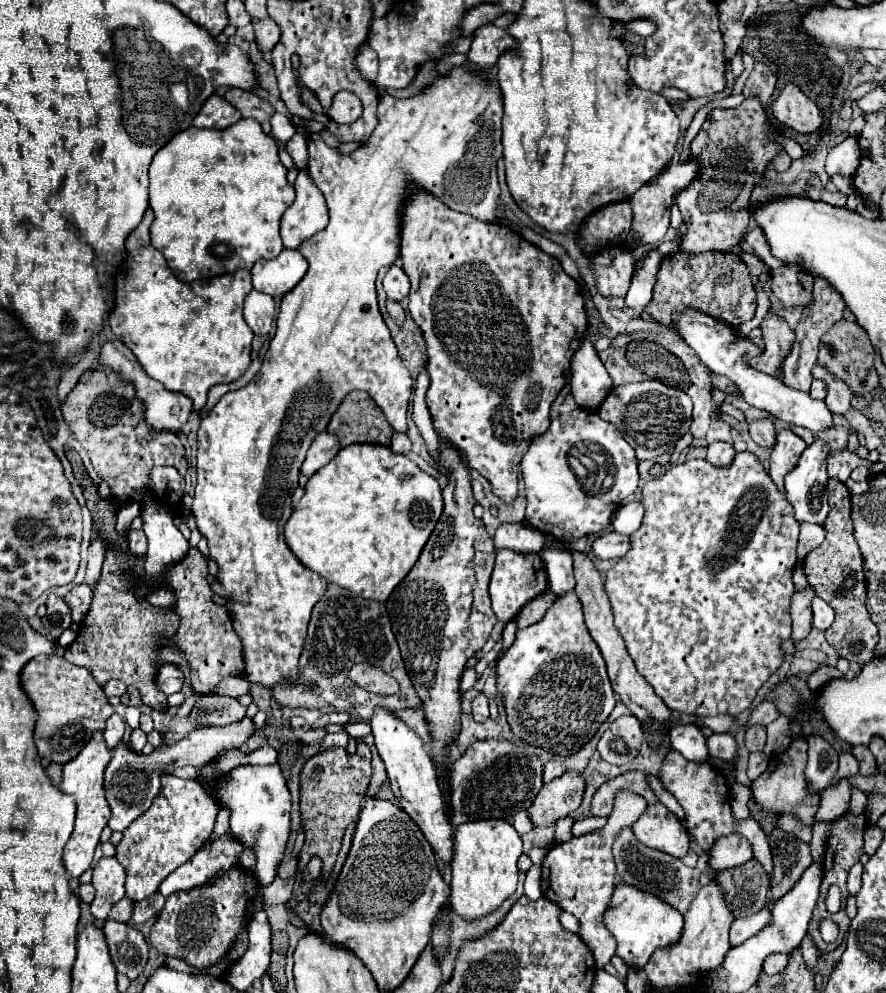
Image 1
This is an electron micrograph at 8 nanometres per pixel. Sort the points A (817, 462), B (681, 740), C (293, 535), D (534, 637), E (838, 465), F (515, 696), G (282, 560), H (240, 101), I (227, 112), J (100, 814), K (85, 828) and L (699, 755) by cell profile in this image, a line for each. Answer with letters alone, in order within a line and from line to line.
A
B L
C
D F
E
G
H
I
J K

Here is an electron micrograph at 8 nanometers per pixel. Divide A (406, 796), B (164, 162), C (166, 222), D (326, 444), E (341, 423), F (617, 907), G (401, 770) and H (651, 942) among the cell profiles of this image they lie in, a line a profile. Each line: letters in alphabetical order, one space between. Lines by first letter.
A G
B C
D
E
F H

